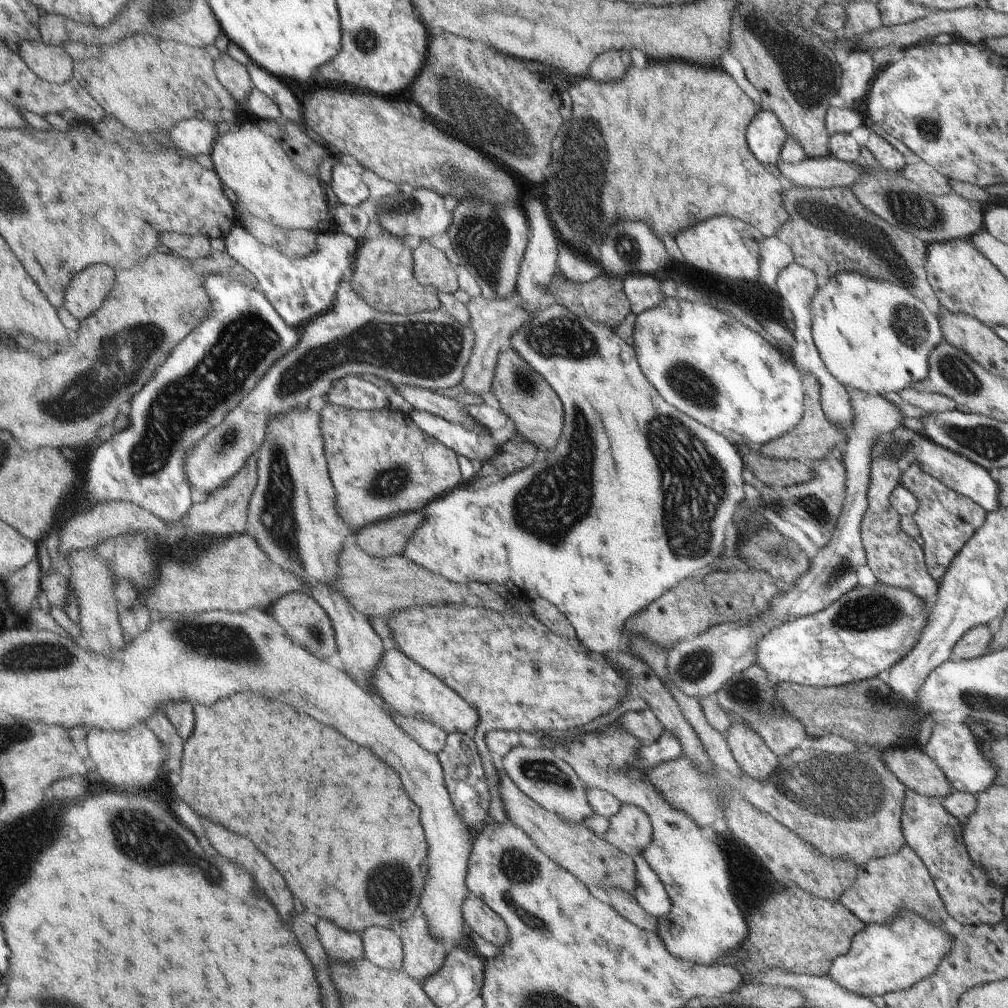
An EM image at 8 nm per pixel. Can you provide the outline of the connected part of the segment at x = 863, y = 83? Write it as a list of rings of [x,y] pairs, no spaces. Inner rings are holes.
[[[850,51],[848,68],[842,68],[842,82],[840,81],[840,88],[837,92],[844,100],[844,107],[852,109],[856,102],[867,97],[876,73],[872,52]]]

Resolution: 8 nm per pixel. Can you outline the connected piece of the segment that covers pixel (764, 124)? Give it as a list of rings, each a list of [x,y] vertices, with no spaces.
[[[759,108],[747,128],[747,146],[763,164],[777,164],[786,145],[788,131],[770,109]]]

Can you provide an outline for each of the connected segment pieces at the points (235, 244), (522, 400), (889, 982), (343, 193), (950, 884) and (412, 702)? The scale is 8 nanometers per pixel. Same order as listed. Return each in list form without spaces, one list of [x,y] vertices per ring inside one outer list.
[[[238,224],[233,233],[226,238],[226,248],[235,258],[236,262],[240,261],[247,266],[261,282],[262,291],[267,295],[275,305],[276,310],[286,319],[286,322],[299,330],[305,329],[308,324],[316,320],[323,314],[330,313],[335,308],[339,298],[339,290],[342,288],[350,269],[354,266],[354,256],[360,241],[351,234],[340,230],[330,230],[319,233],[319,249],[312,256],[304,258],[294,258],[284,254],[277,248],[262,243],[251,233],[244,224]]]
[[[514,349],[499,354],[495,368],[494,388],[501,398],[501,409],[512,418],[517,432],[537,444],[539,450],[550,452],[558,446],[565,424],[563,401],[551,383],[532,368]]]
[[[904,909],[885,923],[867,923],[848,954],[833,959],[827,976],[854,994],[871,997],[902,991],[931,977],[952,950],[954,937],[914,911]]]
[[[337,159],[334,161],[333,177],[329,184],[337,195],[340,204],[356,206],[364,200],[368,200],[370,191],[361,178],[365,169],[358,162],[344,166]]]
[[[910,791],[903,802],[903,834],[906,844],[923,860],[934,881],[936,890],[948,914],[966,924],[995,925],[1003,921],[1004,890],[989,878],[989,874],[972,861],[967,845],[963,842],[966,822],[948,812],[943,802],[934,797],[919,795]]]
[[[386,646],[386,654],[376,670],[375,677],[371,678],[369,690],[375,693],[394,713],[432,723],[444,729],[448,734],[473,732],[478,724],[478,716],[474,708],[471,708],[469,702],[464,700],[456,690],[436,675],[432,676],[429,670],[392,646]]]

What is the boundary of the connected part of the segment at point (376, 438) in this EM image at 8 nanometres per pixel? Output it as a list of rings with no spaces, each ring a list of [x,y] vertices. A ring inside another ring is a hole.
[[[329,400],[322,410],[323,414],[323,430],[326,432],[326,450],[327,457],[329,458],[329,467],[331,470],[331,477],[334,479],[338,494],[339,494],[339,507],[343,517],[356,529],[360,530],[368,525],[375,524],[375,522],[388,520],[392,517],[406,513],[422,512],[424,508],[432,501],[444,496],[452,489],[456,489],[464,484],[462,475],[460,473],[460,466],[455,451],[451,447],[447,447],[441,443],[439,439],[435,439],[427,432],[425,432],[411,417],[410,414],[402,413],[395,410],[391,406],[381,411],[361,411],[360,409],[351,409],[338,403],[333,403]]]

